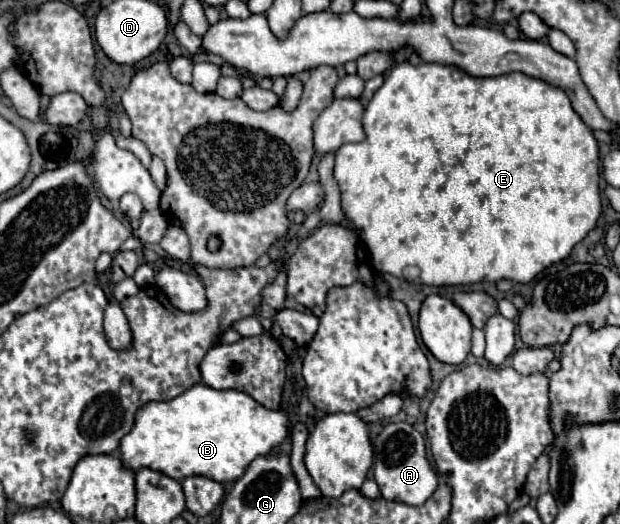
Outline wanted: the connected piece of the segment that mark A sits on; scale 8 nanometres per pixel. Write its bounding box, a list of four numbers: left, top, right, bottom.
[374,422,438,506]

